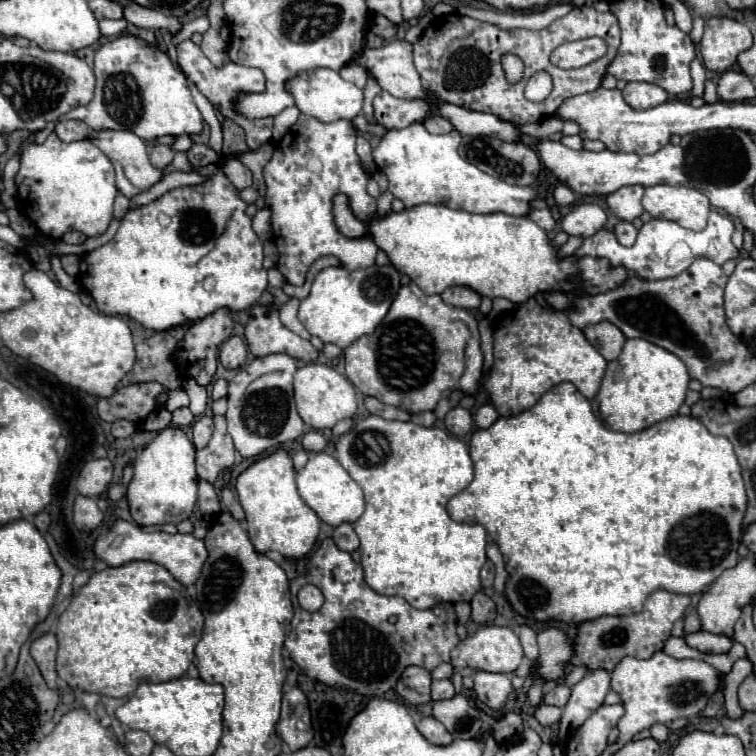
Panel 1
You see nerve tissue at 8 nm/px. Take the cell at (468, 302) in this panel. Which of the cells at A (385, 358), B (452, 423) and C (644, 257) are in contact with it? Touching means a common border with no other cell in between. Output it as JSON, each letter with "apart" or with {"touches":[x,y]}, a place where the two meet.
{"A":{"touches":[463,307]},"B":"apart","C":"apart"}

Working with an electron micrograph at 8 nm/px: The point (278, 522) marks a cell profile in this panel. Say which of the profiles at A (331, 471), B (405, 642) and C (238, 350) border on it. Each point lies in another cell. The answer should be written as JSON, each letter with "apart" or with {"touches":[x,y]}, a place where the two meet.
{"A":{"touches":[304,501]},"B":{"touches":[312,550]},"C":"apart"}

